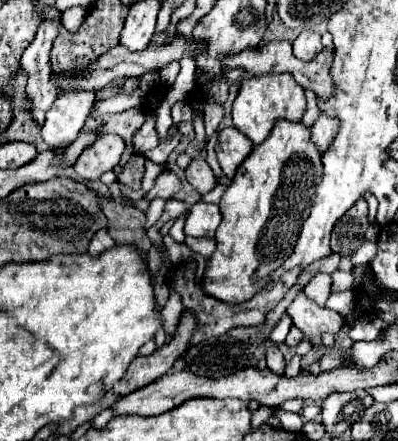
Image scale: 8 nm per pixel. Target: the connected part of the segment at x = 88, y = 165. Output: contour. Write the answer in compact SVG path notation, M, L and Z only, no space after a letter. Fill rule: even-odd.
M107 133L99 137L95 145L87 147L87 151L79 155L73 167L77 175L83 179L91 179L91 181L99 179L105 171L111 171L119 163L123 149L125 149L123 139L119 139L119 135Z

